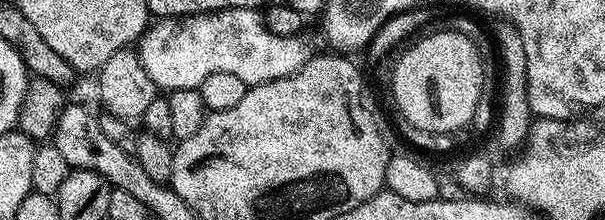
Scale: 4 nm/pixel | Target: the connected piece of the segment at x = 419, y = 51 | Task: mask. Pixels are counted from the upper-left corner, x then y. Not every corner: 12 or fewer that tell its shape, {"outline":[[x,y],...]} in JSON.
{"outline":[[436,29],[395,60],[411,125],[451,136],[485,96],[477,40]]}

